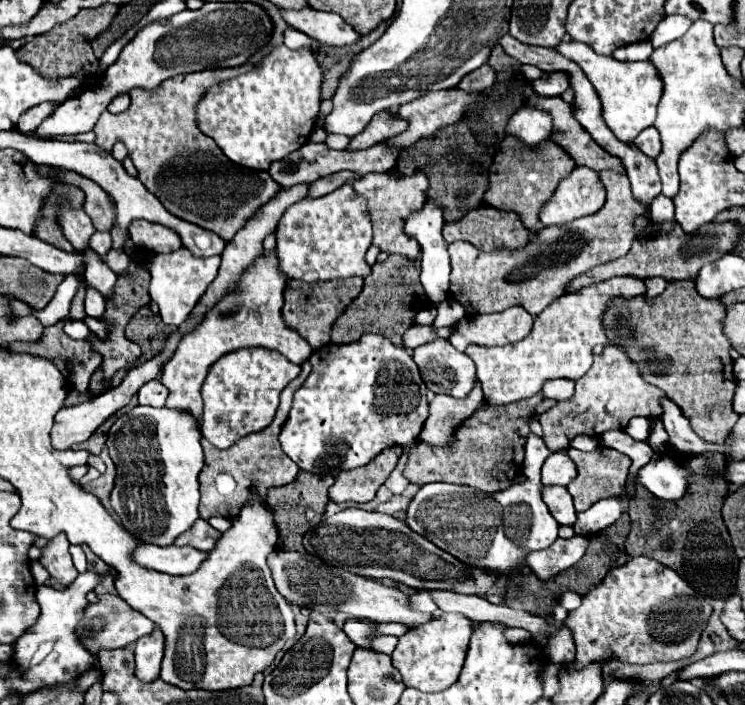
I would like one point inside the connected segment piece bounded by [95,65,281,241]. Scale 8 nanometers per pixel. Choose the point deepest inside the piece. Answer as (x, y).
(185, 170)

